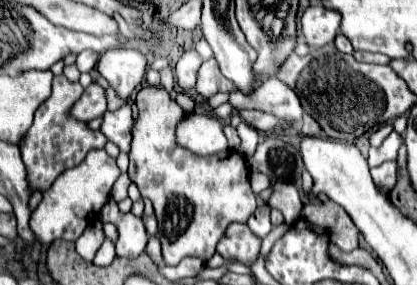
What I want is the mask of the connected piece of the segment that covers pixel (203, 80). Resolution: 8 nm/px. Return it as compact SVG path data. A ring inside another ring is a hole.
M207 59L201 69L199 69L199 77L197 77L197 87L195 87L203 97L211 97L219 91L237 91L237 87L233 87L233 83L229 83L229 79L225 79L217 67L217 63L213 59Z

